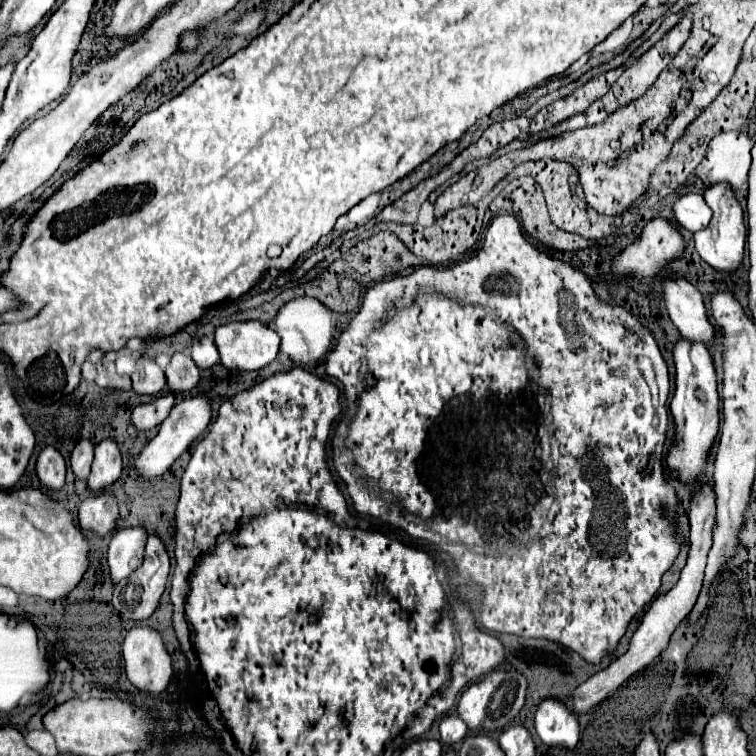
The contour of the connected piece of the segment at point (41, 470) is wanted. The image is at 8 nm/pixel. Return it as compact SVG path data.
M52 445L42 447L36 461L36 473L42 485L50 489L60 489L64 485L64 475L66 475L66 463L62 453Z

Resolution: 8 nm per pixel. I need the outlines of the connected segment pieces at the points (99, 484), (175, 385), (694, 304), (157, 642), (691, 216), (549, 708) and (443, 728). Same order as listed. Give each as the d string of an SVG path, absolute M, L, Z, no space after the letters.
M104 439L94 447L94 463L88 477L88 487L92 491L102 491L110 487L122 473L122 455L114 439Z
M174 353L166 367L166 379L170 391L190 391L198 385L200 369L188 353Z
M684 277L668 279L662 285L664 307L680 335L690 341L702 341L706 345L716 343L716 331L708 321L702 293Z
M134 625L126 639L124 639L124 645L122 645L122 653L124 653L124 659L126 659L126 675L128 675L128 681L140 689L140 691L148 691L148 693L162 693L168 683L170 683L170 677L172 677L172 657L170 653L166 651L164 647L164 641L162 641L162 635L148 627L148 625Z
M686 193L682 195L674 205L672 205L672 213L678 225L682 225L688 231L700 231L706 227L708 219L712 217L710 207L704 203L702 195L696 193Z
M548 697L536 711L536 733L544 743L560 743L572 749L580 739L578 715L556 697Z
M450 713L440 719L440 735L446 745L456 747L466 737L466 733L468 733L468 727L458 713Z

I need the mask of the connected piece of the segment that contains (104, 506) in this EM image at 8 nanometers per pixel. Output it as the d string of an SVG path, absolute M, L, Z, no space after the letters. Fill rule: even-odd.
M110 493L92 495L82 501L78 509L78 523L82 529L94 531L100 537L112 533L118 519L118 501Z

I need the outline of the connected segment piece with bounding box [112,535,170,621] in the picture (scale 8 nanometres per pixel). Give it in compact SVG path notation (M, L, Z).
M148 535L146 555L144 555L142 567L138 567L130 577L122 579L114 589L112 603L114 603L116 611L122 615L122 619L144 621L154 613L154 609L158 607L158 601L160 601L162 593L164 593L168 571L170 571L170 557L166 553L166 547L164 547L162 539L158 535Z

